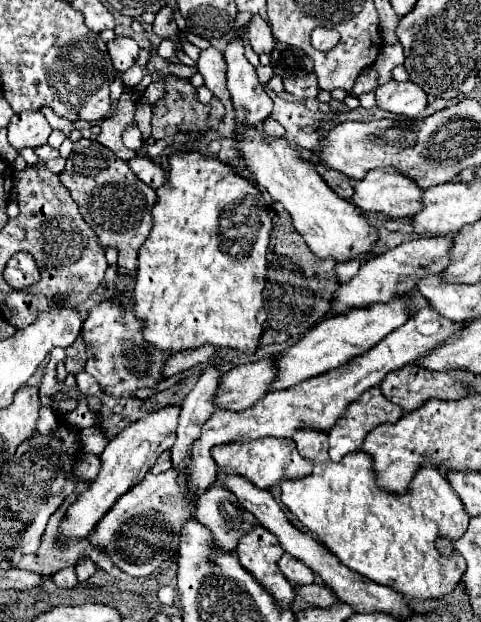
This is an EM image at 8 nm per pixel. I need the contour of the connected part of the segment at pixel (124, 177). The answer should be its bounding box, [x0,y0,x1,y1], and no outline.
[60,139,156,277]

